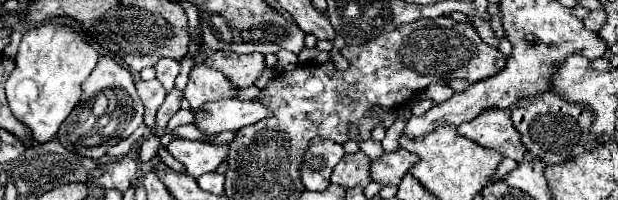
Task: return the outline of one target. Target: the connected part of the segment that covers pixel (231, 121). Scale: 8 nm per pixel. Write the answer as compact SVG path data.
M224 99L216 103L206 103L200 111L196 111L196 125L206 135L216 135L222 131L238 131L246 125L252 125L260 119L272 115L268 107L260 101L240 101L240 99Z

